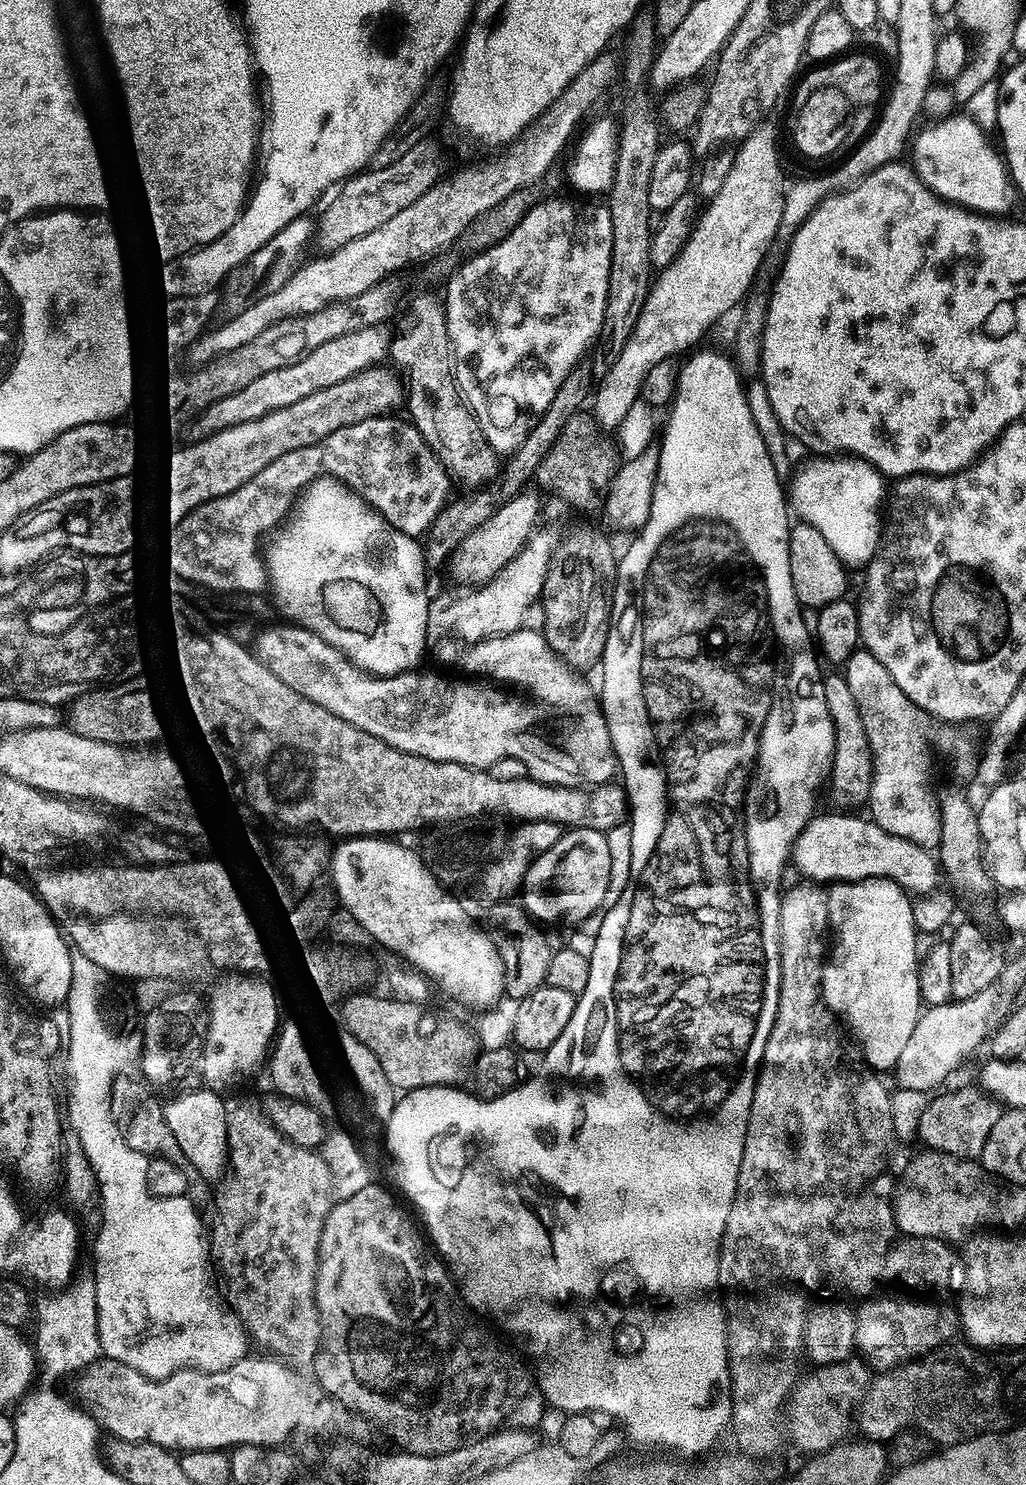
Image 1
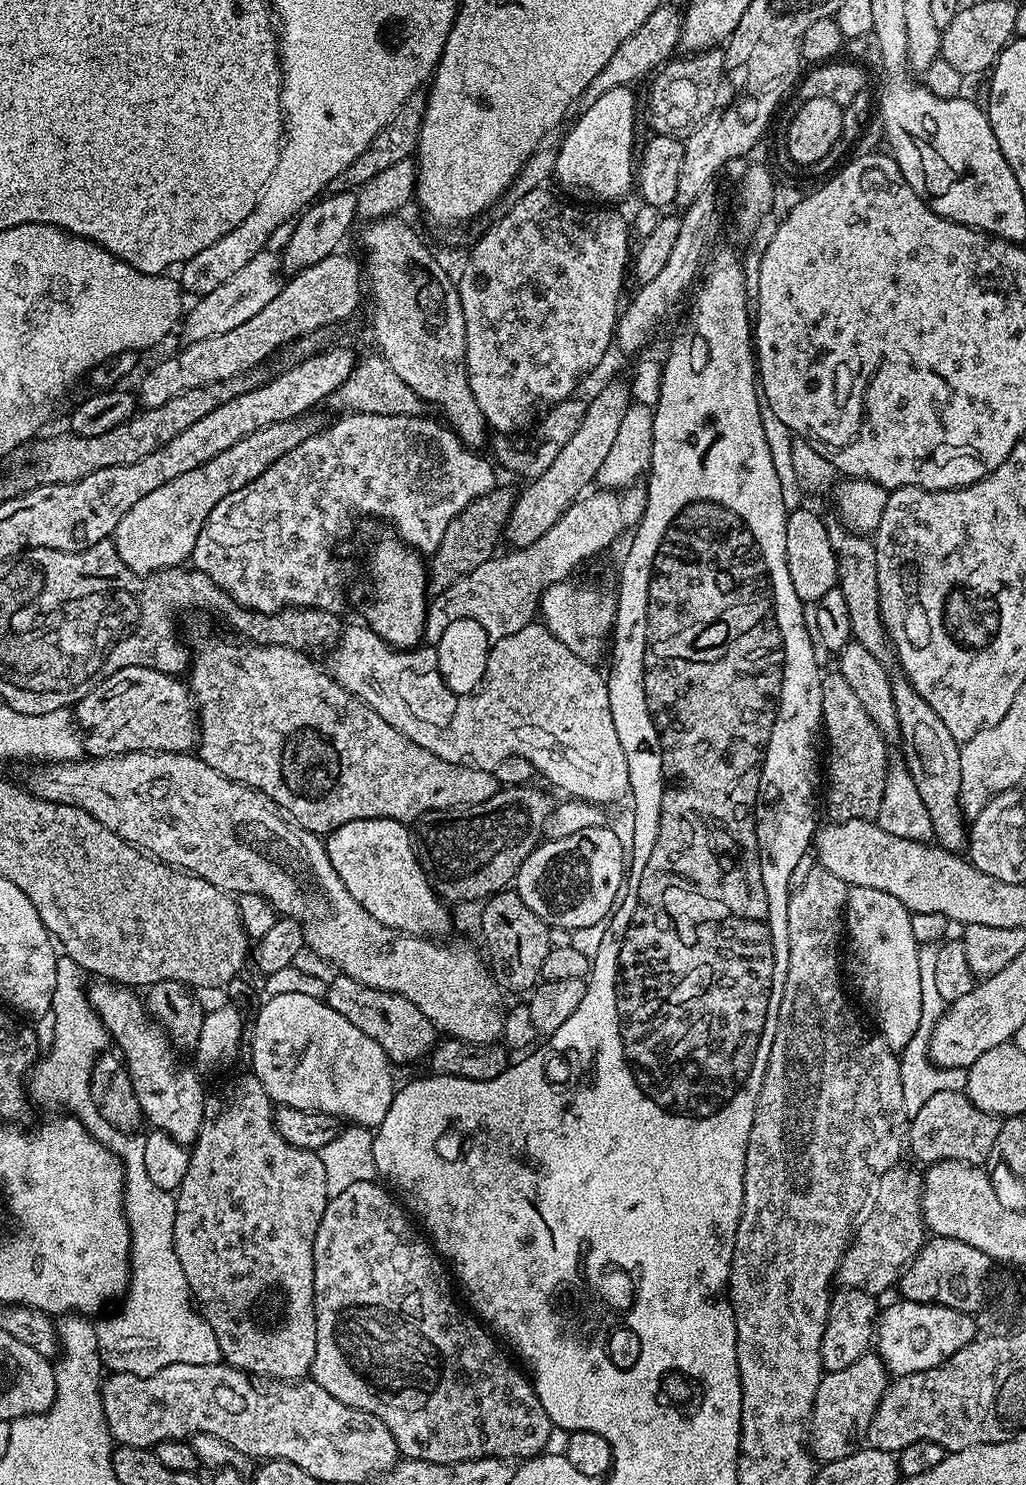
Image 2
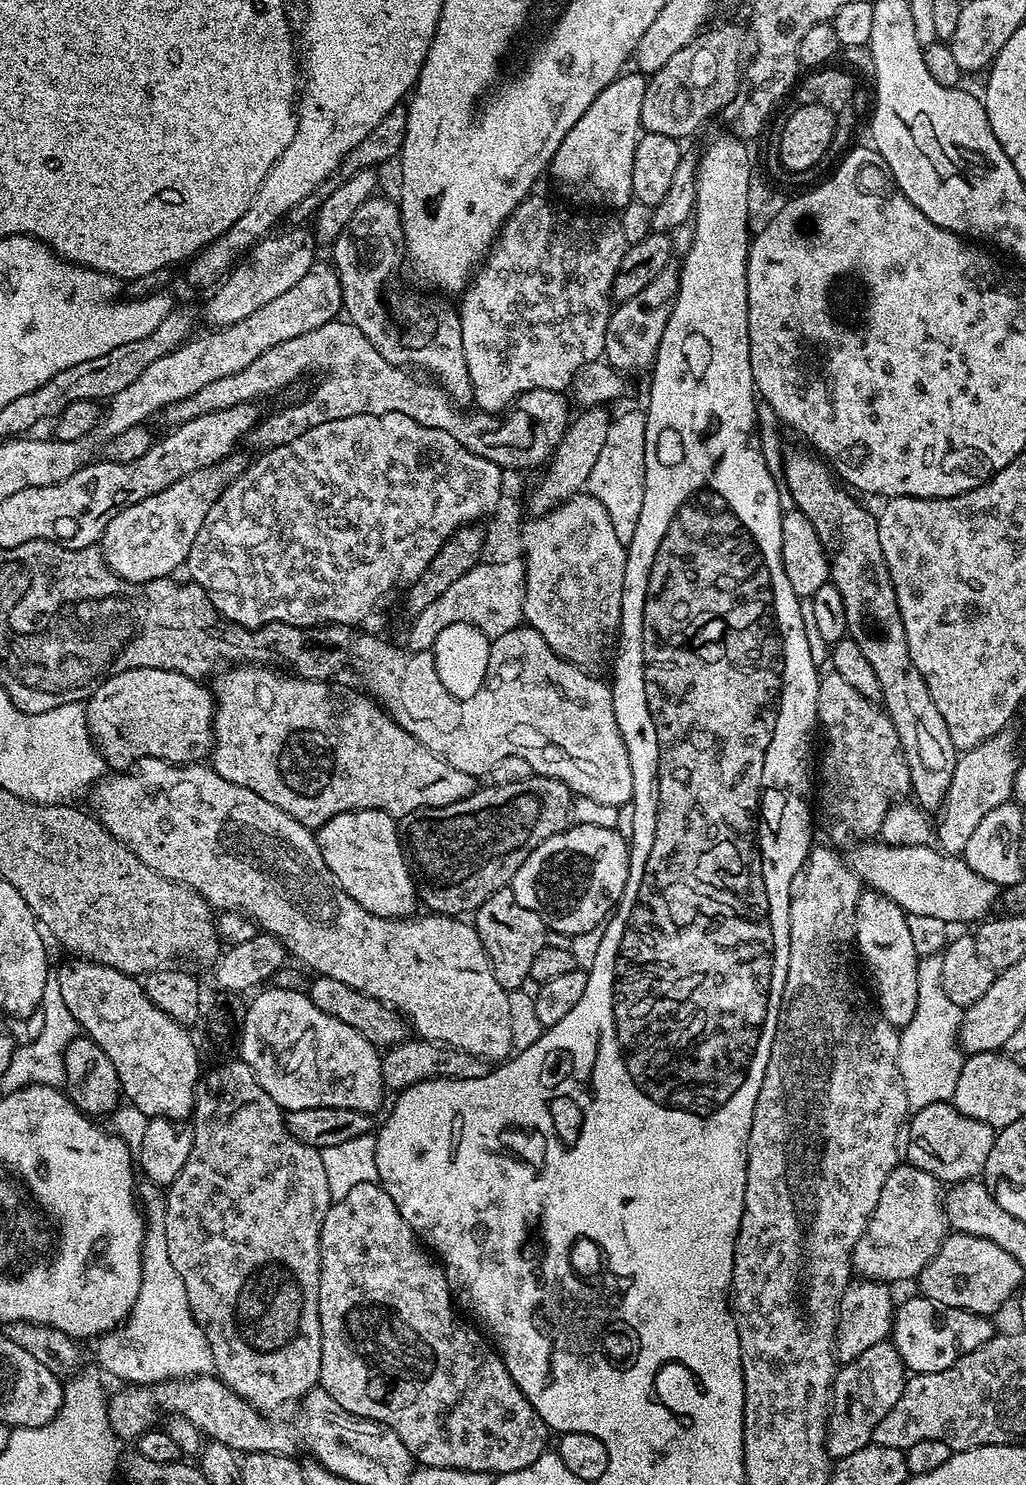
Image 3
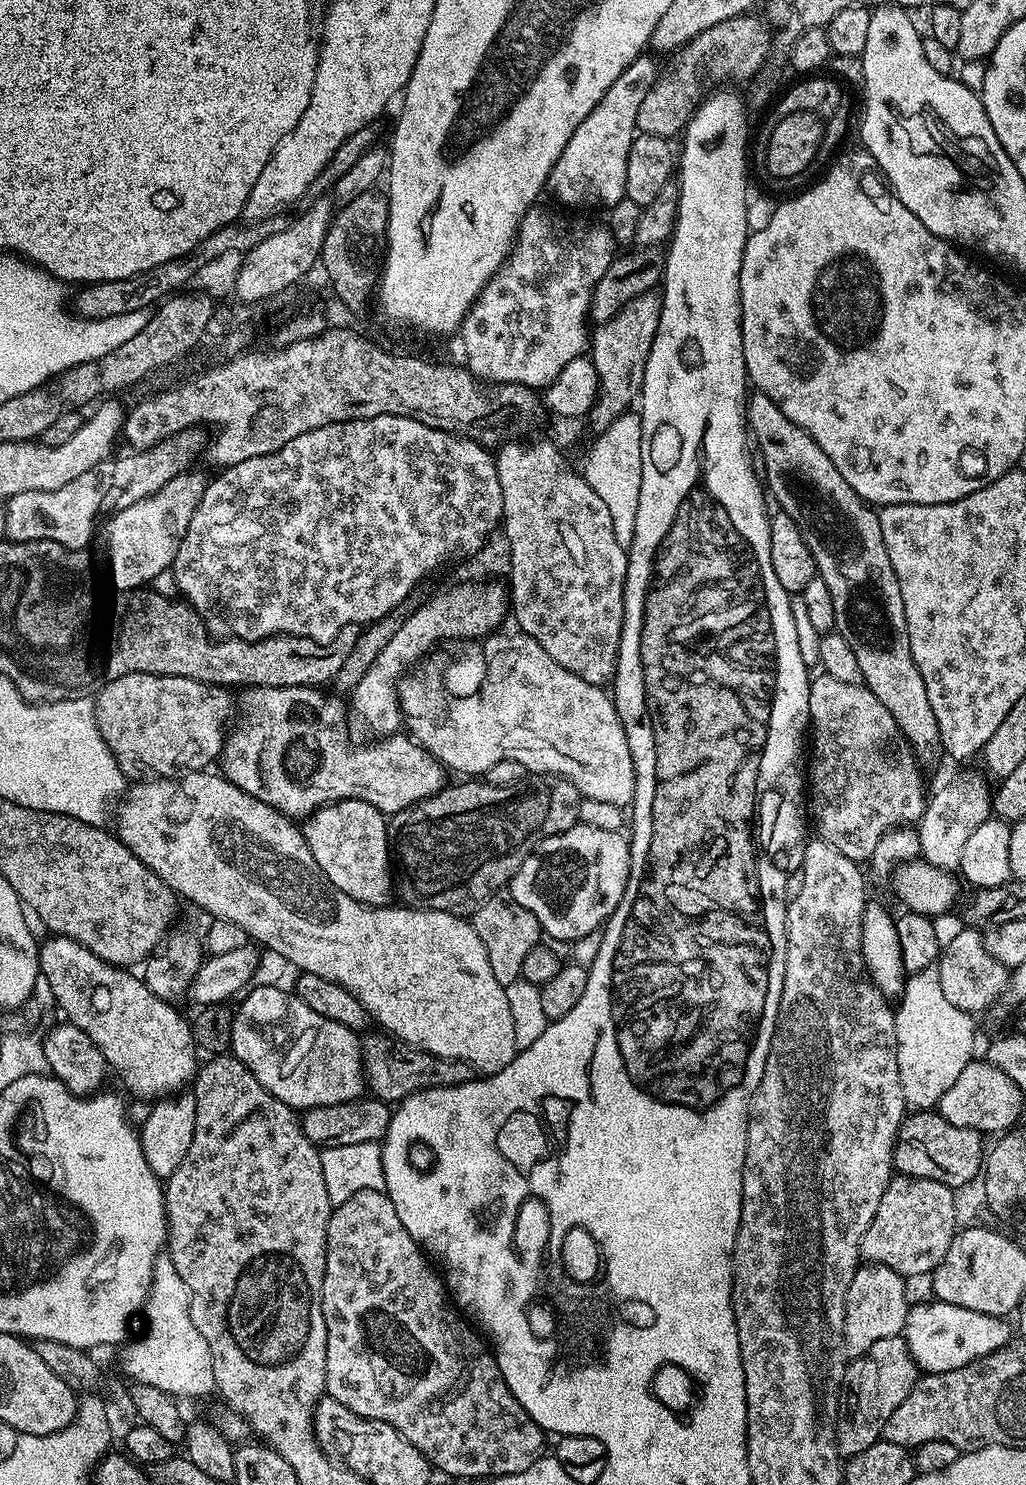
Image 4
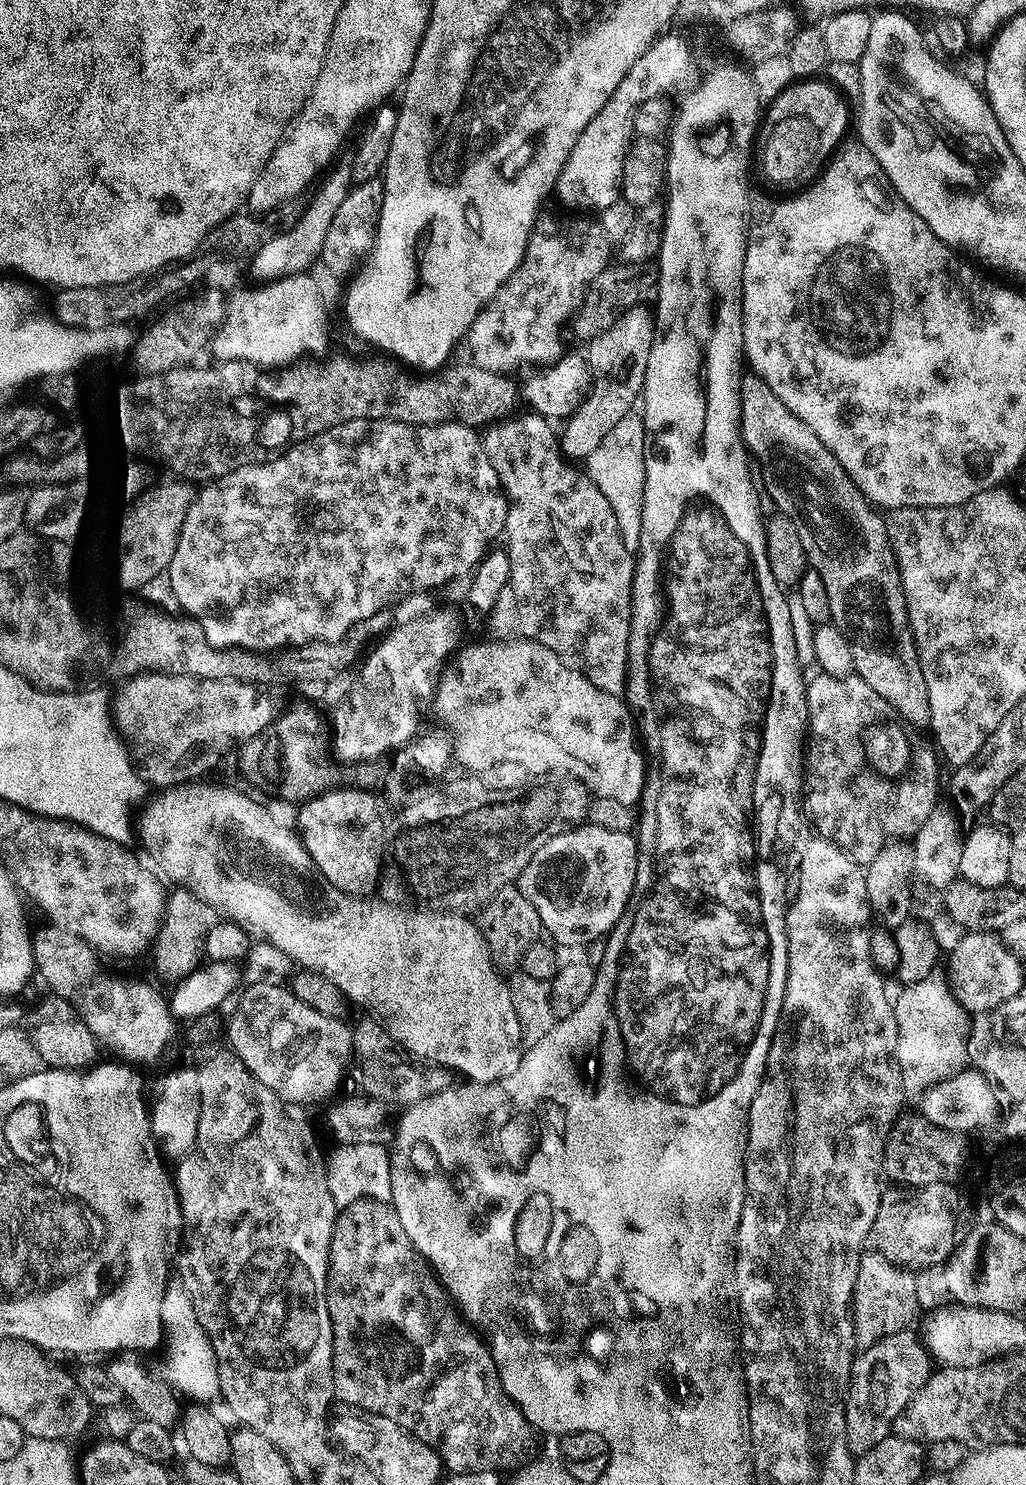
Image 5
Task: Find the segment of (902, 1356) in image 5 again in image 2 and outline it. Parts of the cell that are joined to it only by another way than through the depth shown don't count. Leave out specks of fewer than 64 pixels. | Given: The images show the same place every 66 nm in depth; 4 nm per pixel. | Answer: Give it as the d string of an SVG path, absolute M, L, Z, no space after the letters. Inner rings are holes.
M875 1351L865 1352L858 1362L850 1362L846 1370L825 1372L820 1379L818 1394L814 1394L812 1418L808 1426L806 1441L817 1461L827 1462L846 1458L861 1447L868 1435L868 1427L878 1410L878 1402L890 1383L888 1367L880 1360Z

